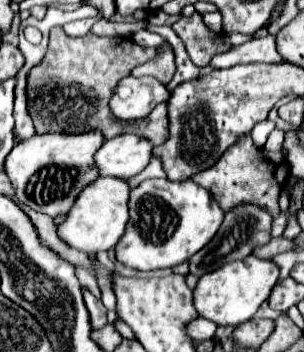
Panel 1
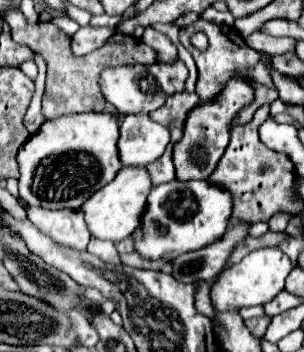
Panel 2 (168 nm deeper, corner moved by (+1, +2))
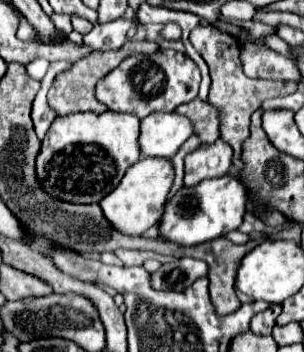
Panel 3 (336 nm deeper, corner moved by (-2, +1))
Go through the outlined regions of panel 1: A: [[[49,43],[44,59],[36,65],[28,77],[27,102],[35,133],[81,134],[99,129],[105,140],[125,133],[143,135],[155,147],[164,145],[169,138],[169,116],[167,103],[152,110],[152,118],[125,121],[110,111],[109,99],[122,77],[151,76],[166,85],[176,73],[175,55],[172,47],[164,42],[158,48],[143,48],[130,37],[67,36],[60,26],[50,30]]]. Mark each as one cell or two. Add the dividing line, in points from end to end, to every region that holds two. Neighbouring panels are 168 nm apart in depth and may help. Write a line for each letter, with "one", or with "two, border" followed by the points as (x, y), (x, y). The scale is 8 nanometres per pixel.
A: two, border (157, 48), (154, 57), (138, 65), (131, 74)

